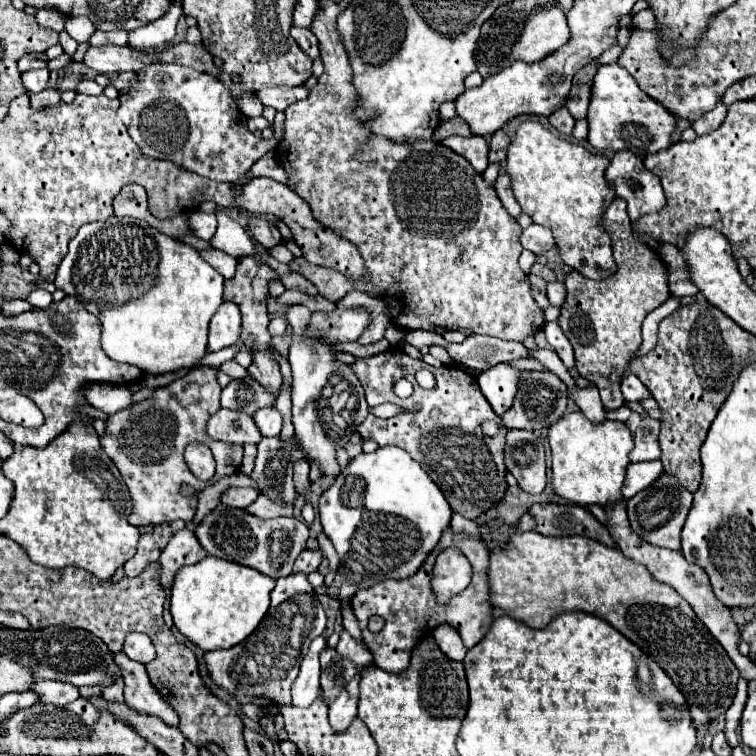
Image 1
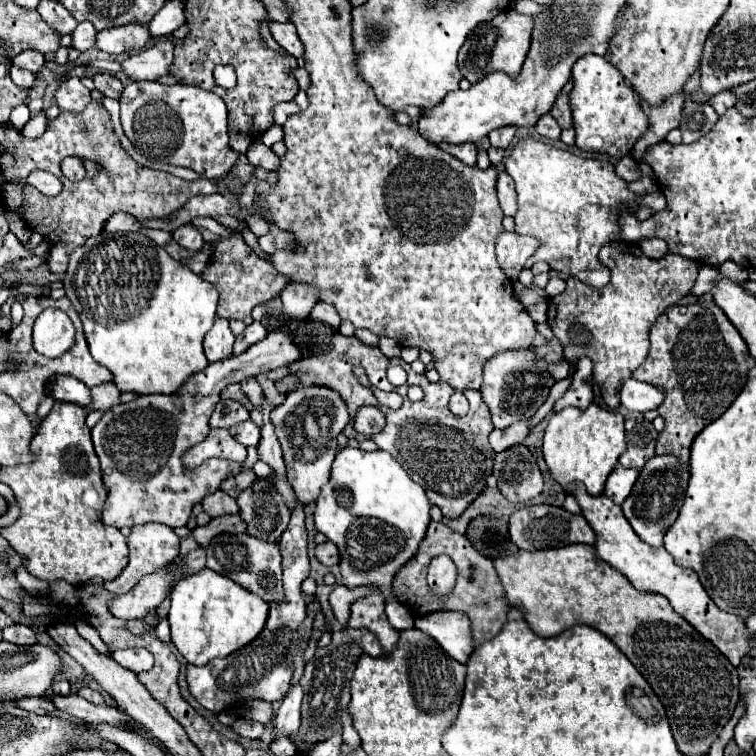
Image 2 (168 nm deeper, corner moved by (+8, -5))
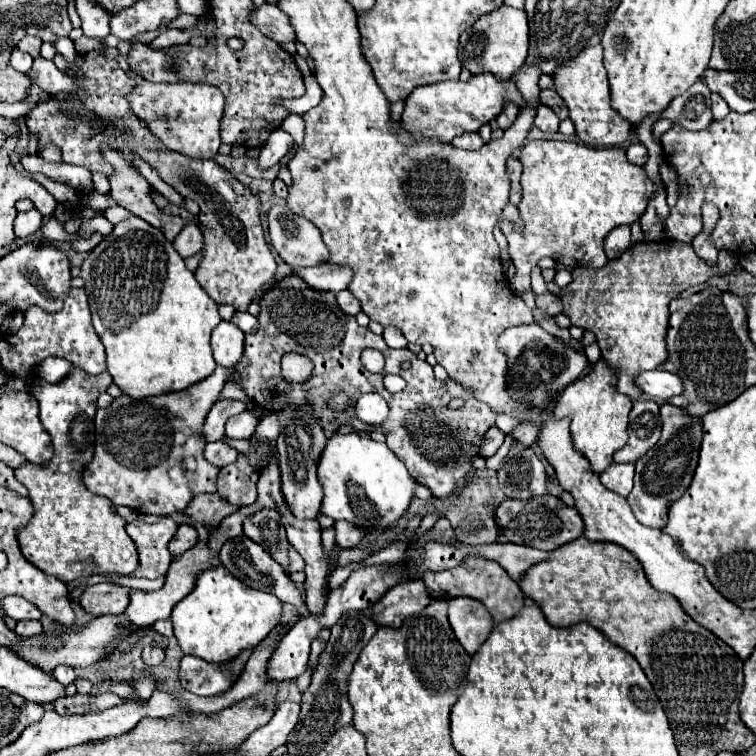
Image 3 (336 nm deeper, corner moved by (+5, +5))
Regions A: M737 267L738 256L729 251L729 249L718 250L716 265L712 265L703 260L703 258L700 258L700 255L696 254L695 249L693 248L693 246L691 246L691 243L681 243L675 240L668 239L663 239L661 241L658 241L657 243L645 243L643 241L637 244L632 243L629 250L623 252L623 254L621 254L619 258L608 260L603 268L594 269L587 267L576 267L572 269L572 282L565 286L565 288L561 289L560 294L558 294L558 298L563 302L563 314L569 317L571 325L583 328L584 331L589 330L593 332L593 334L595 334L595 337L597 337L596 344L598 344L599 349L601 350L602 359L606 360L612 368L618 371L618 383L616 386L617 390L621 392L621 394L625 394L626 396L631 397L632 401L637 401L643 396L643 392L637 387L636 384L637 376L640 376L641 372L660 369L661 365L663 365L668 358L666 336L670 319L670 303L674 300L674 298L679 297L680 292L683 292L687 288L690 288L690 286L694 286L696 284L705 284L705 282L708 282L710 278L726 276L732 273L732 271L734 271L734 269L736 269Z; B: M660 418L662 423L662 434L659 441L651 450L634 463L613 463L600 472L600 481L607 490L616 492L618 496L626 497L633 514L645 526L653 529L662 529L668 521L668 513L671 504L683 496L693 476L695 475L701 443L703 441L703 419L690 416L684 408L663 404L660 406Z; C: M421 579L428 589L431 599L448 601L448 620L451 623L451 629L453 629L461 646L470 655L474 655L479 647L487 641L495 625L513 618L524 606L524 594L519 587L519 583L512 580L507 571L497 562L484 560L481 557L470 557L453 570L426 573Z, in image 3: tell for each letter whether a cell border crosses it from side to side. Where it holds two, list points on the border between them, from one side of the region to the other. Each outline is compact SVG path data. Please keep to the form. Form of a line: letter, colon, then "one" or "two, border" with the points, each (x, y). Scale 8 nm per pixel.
A: one
B: two, border (634, 463), (633, 485), (625, 496)
C: two, border (447, 600), (456, 596), (472, 597), (485, 606), (495, 624)

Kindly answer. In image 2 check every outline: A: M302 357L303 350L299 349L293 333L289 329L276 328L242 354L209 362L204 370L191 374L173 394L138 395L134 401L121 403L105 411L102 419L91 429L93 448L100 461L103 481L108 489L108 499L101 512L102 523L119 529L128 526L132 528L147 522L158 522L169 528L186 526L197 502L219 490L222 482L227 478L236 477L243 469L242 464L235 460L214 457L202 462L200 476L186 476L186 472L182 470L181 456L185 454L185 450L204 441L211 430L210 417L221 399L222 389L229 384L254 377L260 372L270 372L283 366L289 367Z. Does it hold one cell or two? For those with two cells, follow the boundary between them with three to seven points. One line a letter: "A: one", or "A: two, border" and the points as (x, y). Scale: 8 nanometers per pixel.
A: one

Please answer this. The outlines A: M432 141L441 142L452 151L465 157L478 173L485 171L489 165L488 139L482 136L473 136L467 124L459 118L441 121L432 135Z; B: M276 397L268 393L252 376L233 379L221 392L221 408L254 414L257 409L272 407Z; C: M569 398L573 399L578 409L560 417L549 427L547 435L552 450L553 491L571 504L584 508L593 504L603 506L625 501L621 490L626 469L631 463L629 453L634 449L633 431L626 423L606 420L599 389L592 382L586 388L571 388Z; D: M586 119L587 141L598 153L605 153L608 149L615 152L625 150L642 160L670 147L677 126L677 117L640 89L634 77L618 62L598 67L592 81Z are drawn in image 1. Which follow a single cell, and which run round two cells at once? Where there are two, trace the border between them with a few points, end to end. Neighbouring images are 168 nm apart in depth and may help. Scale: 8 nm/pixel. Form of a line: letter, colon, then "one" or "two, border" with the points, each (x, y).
A: two, border (472, 136), (448, 135), (441, 142)
B: one
C: two, border (578, 410), (594, 423), (605, 420)
D: one

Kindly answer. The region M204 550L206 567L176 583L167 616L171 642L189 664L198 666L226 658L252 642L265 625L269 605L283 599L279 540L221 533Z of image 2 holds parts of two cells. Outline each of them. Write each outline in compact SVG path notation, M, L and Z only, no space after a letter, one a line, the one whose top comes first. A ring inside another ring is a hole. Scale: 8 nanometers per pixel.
M221 533L214 536L204 550L206 567L214 572L234 580L269 604L283 599L283 568L279 540L257 538L248 533Z
M204 567L196 574L191 574L188 578L183 578L182 580L178 581L176 586L174 586L171 591L170 610L168 610L167 616L167 622L169 623L169 628L171 631L171 642L174 646L176 646L176 649L178 652L180 652L182 657L192 665L202 666L211 660L226 658L226 656L229 656L232 654L232 652L235 652L235 650L243 648L246 646L246 644L252 642L252 640L257 637L257 634L259 634L259 631L262 631L262 628L267 620L267 614L269 614L269 605L270 604L265 600L262 600L262 598L259 598L259 596L255 596L252 591L240 586L240 584L237 584L234 582L234 580L231 580L222 574L218 574L218 572L214 572L214 570L211 570L211 568Z

